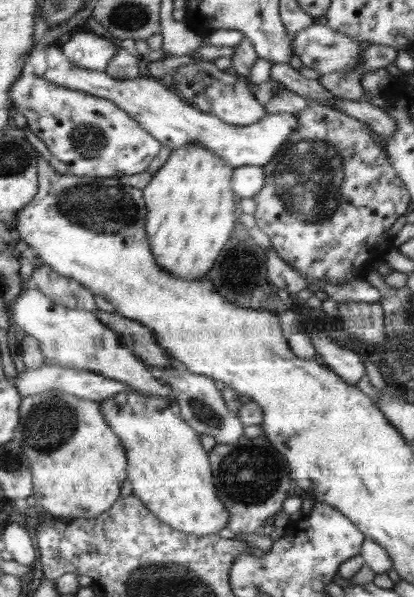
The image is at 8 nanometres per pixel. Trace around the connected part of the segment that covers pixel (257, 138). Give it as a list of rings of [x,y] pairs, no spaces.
[[[37,44],[36,47],[32,47],[28,55],[24,57],[24,70],[26,68],[30,73],[44,77],[52,84],[89,92],[92,96],[112,100],[118,108],[128,112],[132,120],[136,120],[148,134],[152,134],[162,146],[175,149],[192,143],[200,143],[233,167],[264,166],[286,146],[292,132],[300,128],[298,117],[288,112],[270,113],[262,120],[248,124],[248,126],[228,124],[216,115],[198,110],[167,88],[166,82],[148,76],[144,72],[136,78],[120,80],[105,70],[80,68],[64,56],[59,44],[47,46]]]

